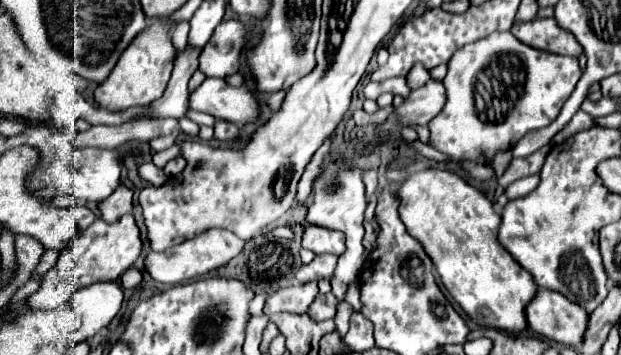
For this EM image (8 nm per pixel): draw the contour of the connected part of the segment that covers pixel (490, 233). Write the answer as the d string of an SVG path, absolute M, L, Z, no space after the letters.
M439 167L408 174L396 196L402 202L398 206L402 224L422 244L460 308L480 326L506 332L526 330L524 308L538 286L496 240L500 214L494 212L492 202L458 174Z

